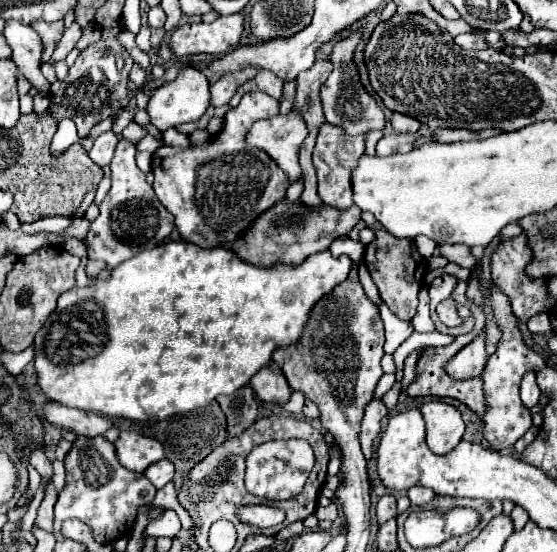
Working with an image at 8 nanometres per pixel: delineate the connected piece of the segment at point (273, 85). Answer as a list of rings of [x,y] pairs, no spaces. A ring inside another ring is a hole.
[[[262,71],[262,73],[258,73],[258,77],[254,81],[246,83],[244,87],[240,87],[236,91],[236,95],[230,99],[230,107],[236,107],[240,103],[240,99],[242,99],[242,95],[252,93],[252,91],[262,91],[262,93],[274,97],[276,101],[280,101],[282,99],[282,87],[284,87],[284,83],[280,81],[278,75],[274,75],[270,71]]]

